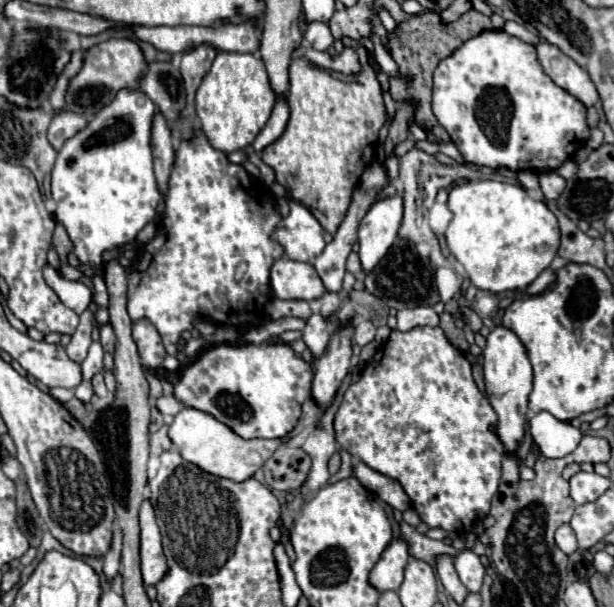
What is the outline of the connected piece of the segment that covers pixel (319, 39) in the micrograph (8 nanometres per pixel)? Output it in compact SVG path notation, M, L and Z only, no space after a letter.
M313 21L307 31L303 33L303 37L311 43L313 49L317 51L327 51L331 45L333 45L333 35L331 35L331 29L327 23L319 23L319 21Z

